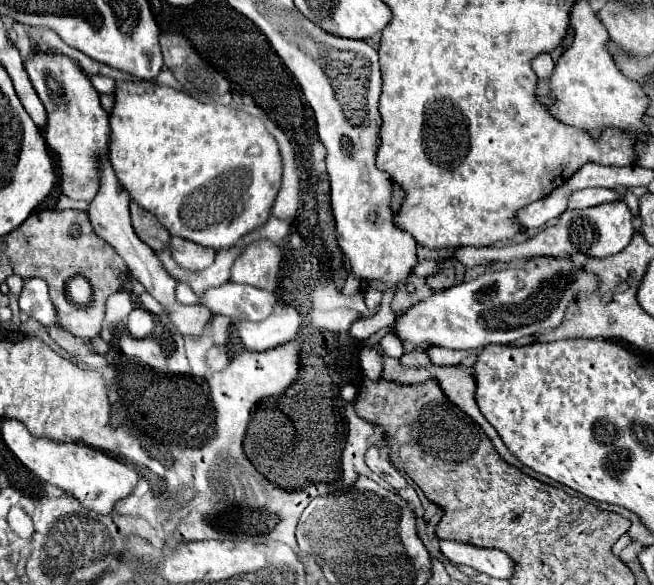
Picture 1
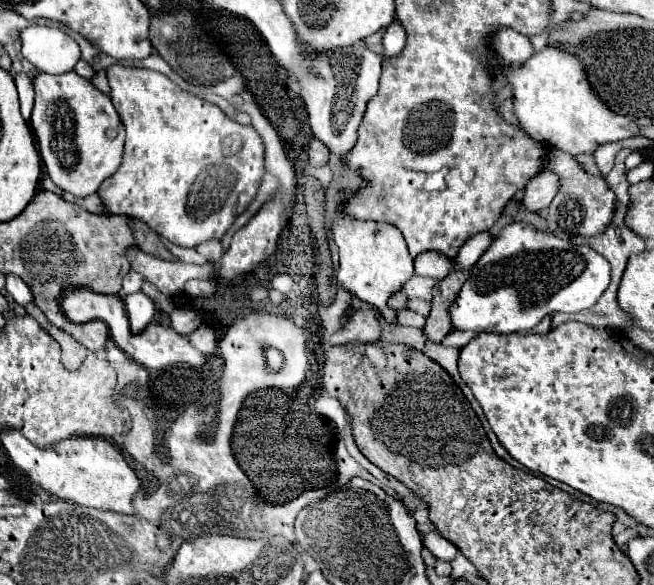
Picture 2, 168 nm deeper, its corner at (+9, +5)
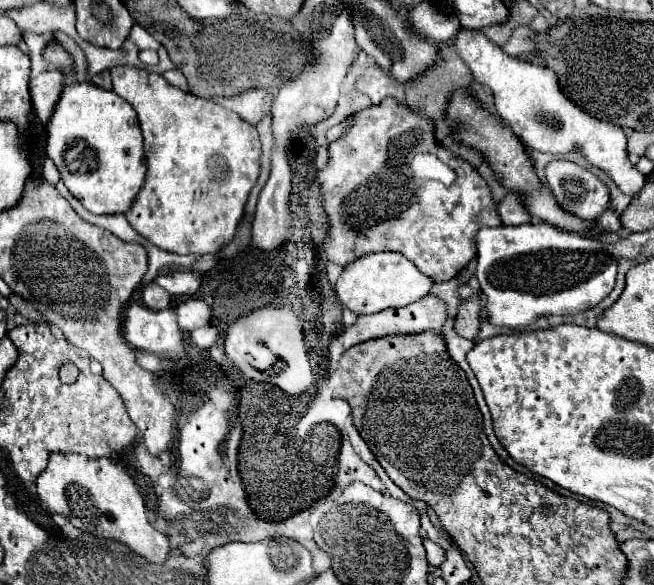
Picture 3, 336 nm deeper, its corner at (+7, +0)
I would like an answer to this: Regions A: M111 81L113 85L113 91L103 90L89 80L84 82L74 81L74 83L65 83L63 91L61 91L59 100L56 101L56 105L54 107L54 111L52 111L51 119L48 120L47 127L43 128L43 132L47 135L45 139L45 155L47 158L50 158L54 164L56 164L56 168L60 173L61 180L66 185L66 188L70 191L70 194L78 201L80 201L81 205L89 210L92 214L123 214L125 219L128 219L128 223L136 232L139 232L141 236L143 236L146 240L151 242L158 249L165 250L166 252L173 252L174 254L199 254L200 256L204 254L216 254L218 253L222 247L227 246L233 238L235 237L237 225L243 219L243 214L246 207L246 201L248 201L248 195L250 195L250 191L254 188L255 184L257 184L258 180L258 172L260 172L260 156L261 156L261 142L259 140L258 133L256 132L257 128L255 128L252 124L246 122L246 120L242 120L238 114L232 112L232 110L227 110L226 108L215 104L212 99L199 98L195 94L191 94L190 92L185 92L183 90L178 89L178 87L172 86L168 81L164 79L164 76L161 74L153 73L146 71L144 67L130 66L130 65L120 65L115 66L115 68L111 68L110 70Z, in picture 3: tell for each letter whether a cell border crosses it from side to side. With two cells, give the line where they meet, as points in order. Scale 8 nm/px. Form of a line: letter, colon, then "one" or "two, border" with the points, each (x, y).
A: two, border (113, 92), (118, 94), (136, 112), (144, 158), (142, 184), (131, 206), (123, 215)

